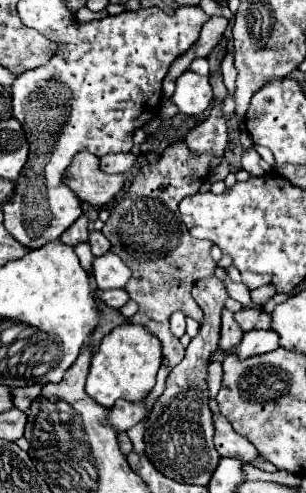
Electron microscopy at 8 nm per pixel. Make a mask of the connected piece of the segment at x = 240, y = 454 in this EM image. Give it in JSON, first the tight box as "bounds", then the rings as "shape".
{"bounds":[213,415,259,463],"shape":[[[213,415],[215,421],[215,449],[221,457],[233,457],[241,463],[251,463],[259,457],[257,449],[239,433],[233,431],[231,423],[223,415]]]}

